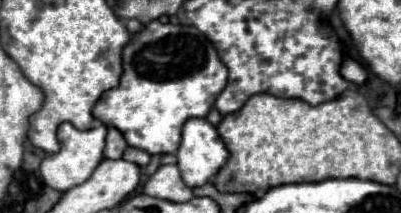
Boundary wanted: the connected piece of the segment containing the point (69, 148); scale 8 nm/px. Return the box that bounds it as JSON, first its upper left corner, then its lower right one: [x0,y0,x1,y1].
[41,123,107,191]

